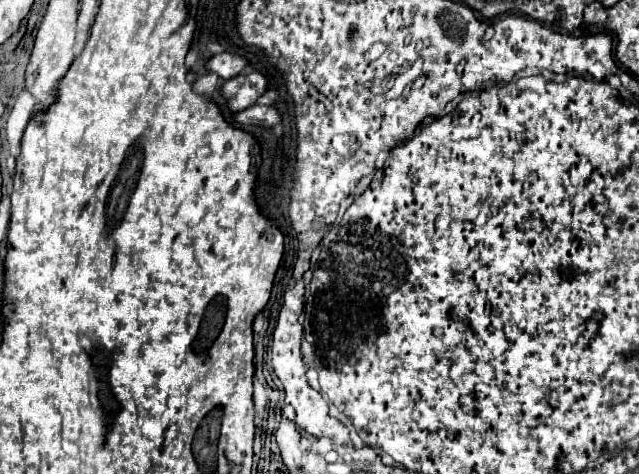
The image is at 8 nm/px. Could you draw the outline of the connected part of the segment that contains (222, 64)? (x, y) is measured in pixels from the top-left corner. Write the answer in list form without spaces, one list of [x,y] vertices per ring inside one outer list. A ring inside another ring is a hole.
[[[220,53],[220,55],[210,57],[204,67],[206,67],[206,71],[216,73],[220,79],[232,79],[234,75],[238,75],[246,67],[246,61],[240,55]]]

